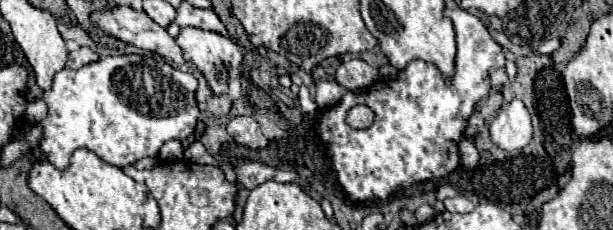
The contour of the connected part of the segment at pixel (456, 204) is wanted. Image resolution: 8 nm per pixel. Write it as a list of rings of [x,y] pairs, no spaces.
[[[464,195],[444,199],[444,205],[445,210],[450,213],[470,213],[474,209],[474,205]]]

